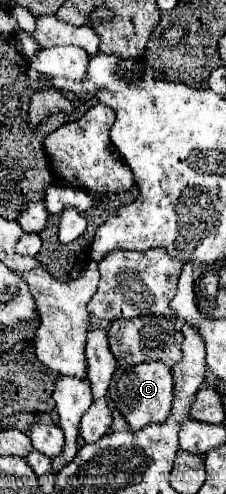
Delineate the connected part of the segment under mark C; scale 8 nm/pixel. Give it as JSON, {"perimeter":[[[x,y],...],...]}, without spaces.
{"perimeter":[[[141,363],[137,367],[117,367],[109,385],[109,395],[131,431],[141,431],[151,423],[163,423],[171,411],[173,377],[163,363]]]}

